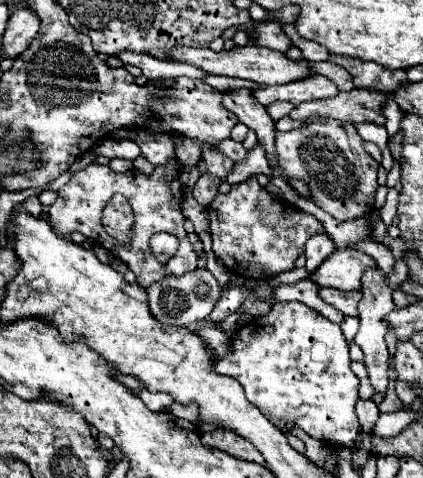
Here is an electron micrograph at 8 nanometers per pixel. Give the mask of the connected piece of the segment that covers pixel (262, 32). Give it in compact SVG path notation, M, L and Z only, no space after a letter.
M256 22L254 42L258 46L266 46L266 48L280 50L280 52L286 52L286 50L290 50L294 46L292 40L282 30L282 26L276 24L276 22Z

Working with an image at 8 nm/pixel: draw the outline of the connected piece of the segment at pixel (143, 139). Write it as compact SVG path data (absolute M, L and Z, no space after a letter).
M136 130L134 142L140 146L142 156L150 160L154 166L166 166L176 160L174 138L170 134L152 134L148 130Z

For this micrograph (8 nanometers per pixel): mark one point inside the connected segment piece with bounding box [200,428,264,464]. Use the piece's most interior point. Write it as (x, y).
(226, 440)

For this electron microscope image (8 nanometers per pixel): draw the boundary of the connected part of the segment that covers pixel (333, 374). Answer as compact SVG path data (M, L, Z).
M276 302L266 316L254 318L240 326L230 342L230 354L224 358L214 358L214 370L216 374L238 380L246 392L246 398L280 430L286 432L290 428L302 428L308 436L326 442L332 448L356 446L356 438L360 434L356 416L360 380L350 370L348 342L338 324L332 324L328 318L302 302Z

